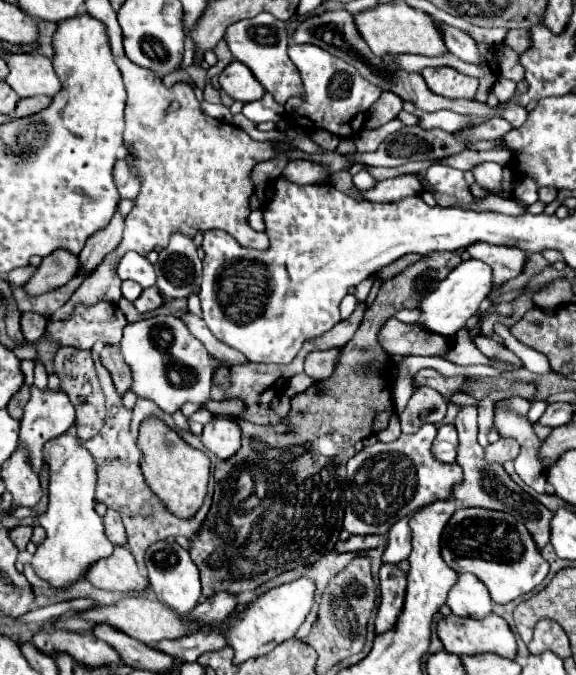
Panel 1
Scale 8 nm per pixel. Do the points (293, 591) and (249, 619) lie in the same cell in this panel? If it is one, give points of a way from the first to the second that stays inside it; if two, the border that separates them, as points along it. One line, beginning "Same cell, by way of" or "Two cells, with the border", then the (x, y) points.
Same cell, by way of (254, 616)

